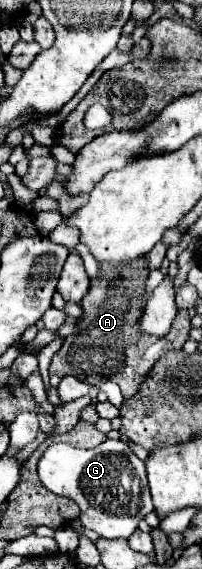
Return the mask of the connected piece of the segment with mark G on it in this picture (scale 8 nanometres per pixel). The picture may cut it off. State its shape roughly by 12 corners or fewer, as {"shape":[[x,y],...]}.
{"shape":[[121,440],[53,444],[37,470],[83,526],[129,538],[153,512],[145,462]]}

